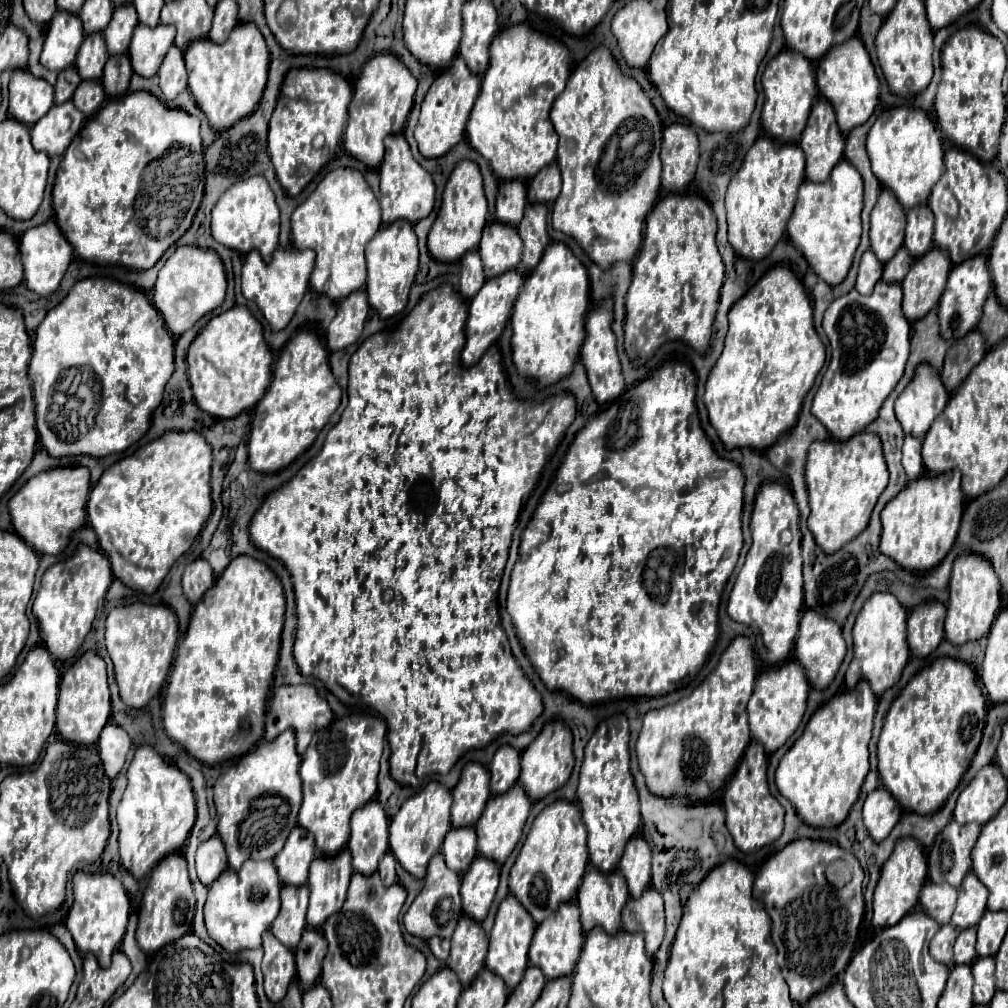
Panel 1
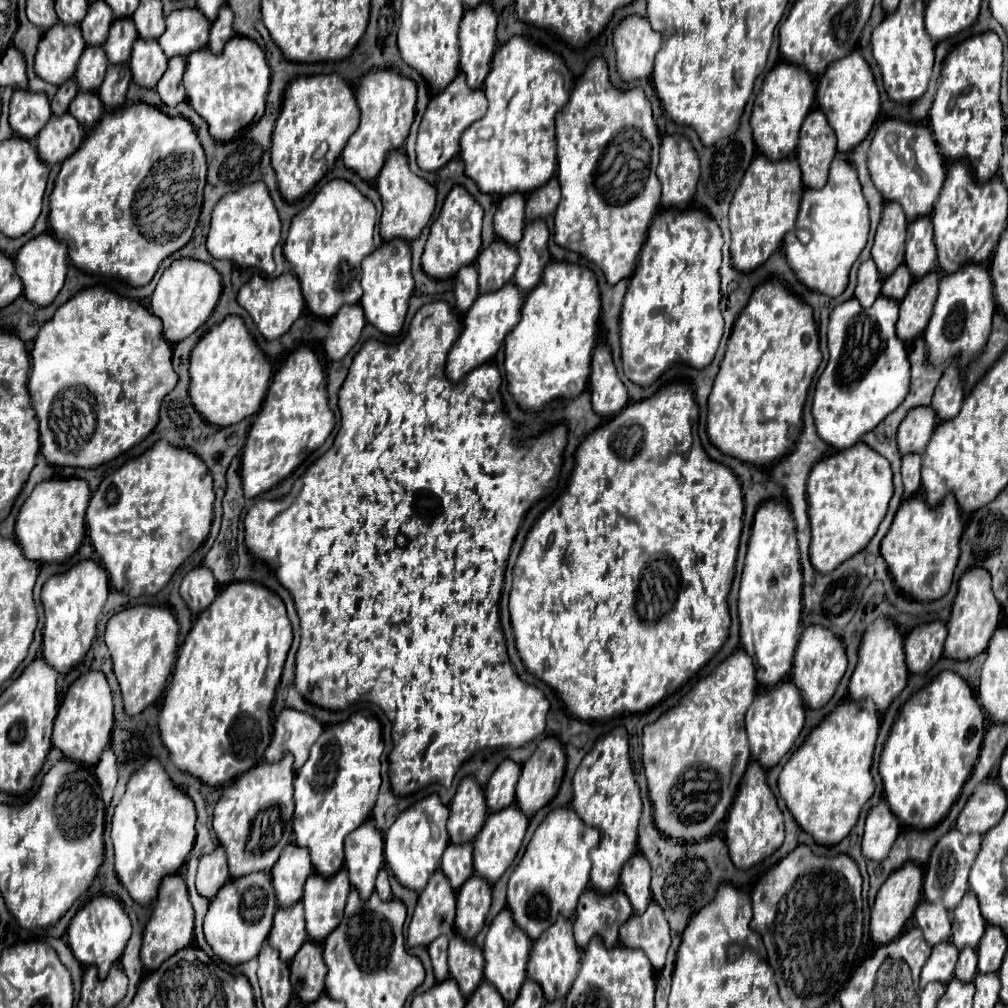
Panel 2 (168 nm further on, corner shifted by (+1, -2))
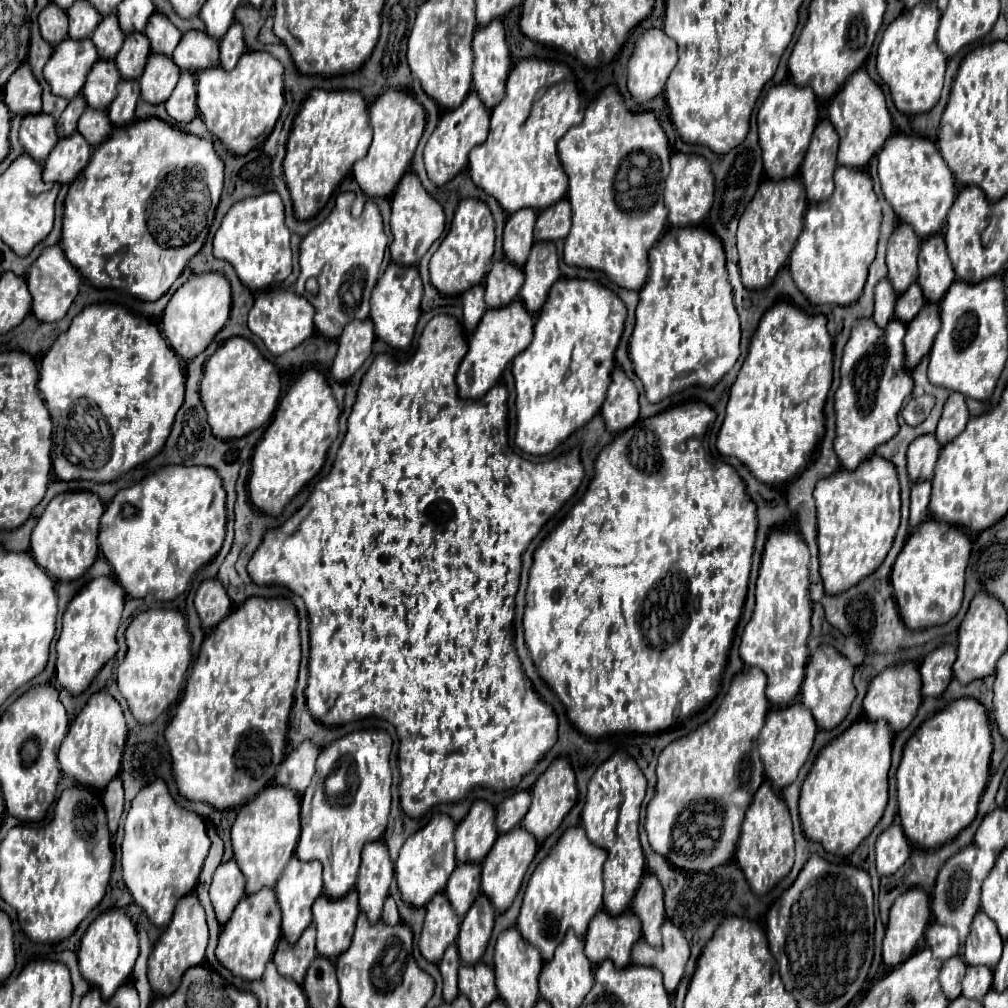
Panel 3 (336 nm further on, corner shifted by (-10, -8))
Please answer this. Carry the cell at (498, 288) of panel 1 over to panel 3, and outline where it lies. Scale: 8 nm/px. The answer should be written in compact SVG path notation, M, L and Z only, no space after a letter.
M515 300L507 306L501 306L499 310L487 310L483 314L475 334L469 338L469 352L463 358L459 370L457 370L457 386L461 398L483 398L485 392L497 384L501 378L505 366L523 352L533 338L533 316L527 312L523 302Z

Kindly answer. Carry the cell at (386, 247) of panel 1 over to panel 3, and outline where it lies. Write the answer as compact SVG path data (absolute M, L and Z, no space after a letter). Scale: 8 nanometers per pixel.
M391 262L385 272L379 276L379 282L375 284L375 290L371 292L371 320L375 324L375 336L391 344L393 348L409 348L415 326L419 320L419 304L423 298L423 284L419 278L417 266L403 266Z

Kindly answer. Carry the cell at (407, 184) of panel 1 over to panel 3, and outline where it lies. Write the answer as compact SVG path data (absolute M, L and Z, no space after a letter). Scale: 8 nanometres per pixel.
M407 172L401 178L401 182L397 184L397 188L395 188L393 196L391 196L391 208L393 208L393 214L391 214L391 234L393 234L393 242L389 246L391 260L397 262L397 264L415 266L415 264L419 264L419 260L423 258L423 254L441 236L441 232L445 228L443 208L423 188L423 184L421 184L421 180L417 178L415 172Z

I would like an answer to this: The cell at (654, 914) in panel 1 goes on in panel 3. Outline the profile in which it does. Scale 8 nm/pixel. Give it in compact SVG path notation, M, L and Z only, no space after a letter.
M671 920L663 922L661 936L663 936L661 946L649 946L643 938L639 938L633 946L631 960L633 964L659 968L663 972L663 984L667 992L673 994L689 960L689 944L679 932L679 928L671 924Z

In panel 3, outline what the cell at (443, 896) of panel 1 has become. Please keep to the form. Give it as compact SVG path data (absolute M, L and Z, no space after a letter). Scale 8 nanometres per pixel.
M443 892L435 894L427 904L427 916L423 924L423 932L419 938L419 950L423 958L429 962L439 962L449 944L453 944L459 936L461 918L455 914L451 902Z

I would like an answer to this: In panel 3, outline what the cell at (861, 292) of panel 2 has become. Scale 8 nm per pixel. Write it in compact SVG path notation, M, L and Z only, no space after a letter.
M883 278L875 286L875 312L873 312L873 320L875 320L877 326L885 326L891 320L893 308L895 308L895 300L897 300L897 294L895 294L893 286L889 284L887 278Z

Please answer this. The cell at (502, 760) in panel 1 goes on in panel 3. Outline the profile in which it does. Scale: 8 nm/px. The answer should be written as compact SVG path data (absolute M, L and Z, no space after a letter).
M519 790L513 796L505 798L497 806L497 830L503 834L519 826L519 822L523 820L523 814L527 814L529 804L531 804L531 794L527 790Z

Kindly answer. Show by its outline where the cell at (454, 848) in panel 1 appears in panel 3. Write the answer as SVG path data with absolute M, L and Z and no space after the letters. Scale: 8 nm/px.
M457 864L447 882L445 894L453 904L455 912L463 918L463 914L467 914L467 908L471 908L471 902L481 894L481 864Z

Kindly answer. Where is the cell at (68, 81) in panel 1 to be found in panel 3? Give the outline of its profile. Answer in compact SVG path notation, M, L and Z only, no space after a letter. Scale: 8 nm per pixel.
M81 94L75 96L73 100L69 100L69 106L57 118L57 134L59 134L59 138L71 136L77 130L77 122L79 122L85 106L87 106L87 102L85 102L85 98Z

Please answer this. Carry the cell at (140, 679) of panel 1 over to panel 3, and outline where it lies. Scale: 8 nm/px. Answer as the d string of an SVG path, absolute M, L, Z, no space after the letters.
M145 610L133 618L125 632L127 656L117 670L119 692L125 696L131 714L141 724L151 724L179 696L191 662L191 634L177 610Z

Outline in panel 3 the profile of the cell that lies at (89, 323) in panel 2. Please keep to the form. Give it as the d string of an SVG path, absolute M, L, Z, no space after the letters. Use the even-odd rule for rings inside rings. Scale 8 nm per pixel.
M101 302L101 304L91 304L87 308L83 308L71 322L69 330L59 334L59 338L53 342L53 346L49 348L49 352L45 354L43 362L41 362L41 372L39 372L39 382L37 382L37 388L39 392L43 394L43 400L45 400L45 406L51 414L51 420L53 420L53 472L55 472L55 478L57 480L95 480L95 482L111 482L115 480L119 474L135 468L137 464L153 458L165 444L169 432L171 432L171 426L173 426L173 420L175 420L175 414L177 410L181 408L183 404L183 398L185 398L185 372L183 372L183 364L179 360L179 356L175 354L175 350L171 350L171 346L167 344L167 340L163 340L161 336L161 330L155 322L151 322L149 318L145 316L139 316L139 314L131 314L129 310L117 306L117 304L109 304L109 302ZM81 426L81 430L85 432L85 438L83 440L77 440L77 428Z

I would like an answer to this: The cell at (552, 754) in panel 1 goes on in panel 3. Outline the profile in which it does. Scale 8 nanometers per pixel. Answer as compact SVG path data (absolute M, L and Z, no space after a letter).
M559 756L557 760L553 760L553 764L537 778L535 786L531 788L531 808L529 812L525 814L521 826L525 830L529 830L537 842L541 844L549 834L553 834L561 820L565 818L565 814L575 806L575 800L577 800L577 786L575 786L575 772L573 772L573 766L569 762L569 758L565 756Z

